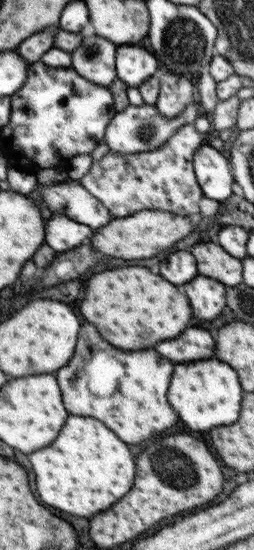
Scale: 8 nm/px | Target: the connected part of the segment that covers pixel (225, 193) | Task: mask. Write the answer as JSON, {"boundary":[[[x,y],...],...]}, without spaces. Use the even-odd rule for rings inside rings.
{"boundary":[[[202,144],[193,156],[193,169],[203,196],[212,200],[230,198],[234,172],[228,158],[215,147]]]}

